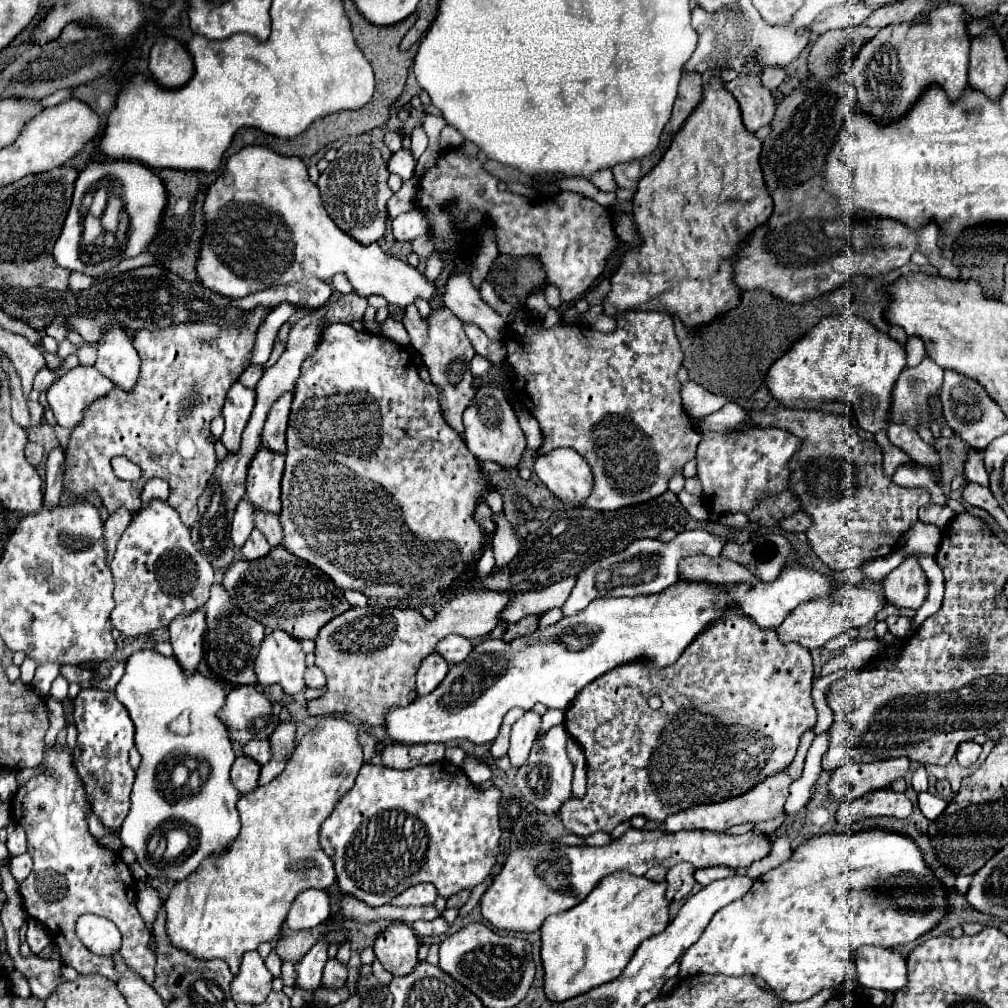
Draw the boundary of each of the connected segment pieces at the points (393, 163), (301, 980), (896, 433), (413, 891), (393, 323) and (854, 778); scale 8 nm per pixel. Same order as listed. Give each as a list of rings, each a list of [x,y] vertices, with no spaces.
[[[401,148],[397,154],[391,156],[389,160],[389,172],[395,172],[401,176],[401,180],[409,180],[413,176],[413,168],[415,168],[415,158],[411,154],[411,150]]]
[[[317,940],[317,944],[303,956],[299,964],[295,964],[297,970],[297,986],[305,990],[315,990],[321,986],[321,974],[323,966],[327,962],[327,950],[331,942],[329,940]]]
[[[889,426],[885,430],[889,442],[897,448],[901,448],[903,452],[907,452],[917,464],[925,466],[925,464],[933,464],[933,460],[939,460],[939,454],[935,454],[921,438],[915,430],[907,428],[907,426]]]
[[[417,884],[417,886],[401,892],[401,896],[393,898],[391,904],[395,904],[395,906],[427,906],[427,904],[433,904],[435,898],[437,898],[437,888],[433,888],[433,884]]]
[[[387,318],[387,320],[383,320],[383,322],[377,322],[377,326],[379,326],[379,334],[381,334],[381,336],[385,336],[385,338],[389,338],[389,340],[395,340],[395,342],[401,344],[401,346],[411,346],[409,336],[407,336],[407,330],[403,328],[401,322],[397,322],[397,320],[393,320],[393,318]]]
[[[891,758],[869,764],[845,764],[831,774],[829,794],[833,800],[843,802],[863,796],[871,790],[889,788],[895,778],[909,772],[911,762],[907,758]]]

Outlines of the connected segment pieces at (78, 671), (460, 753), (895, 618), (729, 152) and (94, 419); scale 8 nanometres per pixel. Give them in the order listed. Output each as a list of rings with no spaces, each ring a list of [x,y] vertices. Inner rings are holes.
[[[63,664],[63,666],[61,666],[61,676],[63,676],[67,682],[83,682],[83,680],[95,678],[95,672],[87,670],[87,668],[81,668],[81,666]]]
[[[449,747],[445,752],[445,759],[449,762],[453,762],[456,766],[461,767],[464,759],[468,755],[462,748],[459,747]]]
[[[893,614],[893,616],[889,616],[885,622],[887,622],[889,632],[891,632],[895,638],[905,638],[905,636],[909,634],[909,628],[911,628],[913,618],[911,618],[911,616],[903,616],[903,614]]]
[[[713,76],[709,84],[703,86],[701,102],[673,136],[665,156],[637,184],[633,196],[633,222],[637,226],[639,244],[621,256],[617,270],[609,278],[611,290],[603,302],[609,316],[615,316],[625,308],[665,310],[693,328],[693,324],[705,324],[705,320],[713,320],[713,316],[719,316],[737,304],[741,290],[733,284],[731,272],[737,242],[741,242],[757,224],[763,224],[769,218],[769,212],[773,212],[773,202],[759,166],[759,152],[761,142],[755,134],[745,130],[737,100],[729,96],[721,78]]]
[[[257,306],[249,312],[243,312],[237,324],[221,328],[219,338],[215,342],[199,342],[199,336],[195,334],[197,324],[191,324],[191,322],[171,324],[169,328],[157,328],[153,332],[137,330],[133,338],[133,346],[141,358],[139,380],[133,386],[133,390],[123,390],[115,386],[109,394],[105,394],[103,398],[97,398],[85,412],[81,424],[77,424],[71,430],[69,448],[65,452],[65,466],[67,466],[65,486],[69,486],[77,496],[85,492],[97,492],[109,512],[115,512],[121,504],[129,512],[135,512],[141,502],[139,496],[143,486],[151,478],[163,478],[169,482],[169,488],[171,488],[169,506],[173,506],[179,512],[185,526],[191,526],[197,518],[197,496],[201,496],[217,464],[209,424],[215,416],[221,414],[225,392],[249,368],[257,330],[271,312],[273,308],[269,306]],[[115,456],[125,456],[127,460],[137,464],[143,470],[143,476],[137,482],[125,482],[117,478],[111,466],[111,460]]]

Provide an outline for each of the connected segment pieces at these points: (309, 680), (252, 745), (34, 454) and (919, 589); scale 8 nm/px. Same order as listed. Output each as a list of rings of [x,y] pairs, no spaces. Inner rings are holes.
[[[309,666],[305,670],[305,684],[309,688],[321,688],[321,686],[325,686],[325,674],[317,666]]]
[[[251,740],[247,746],[245,746],[245,756],[253,758],[255,762],[259,762],[261,766],[267,764],[271,758],[273,758],[273,752],[271,752],[271,742],[269,740]]]
[[[29,442],[27,448],[25,448],[25,456],[27,456],[27,462],[37,468],[39,462],[43,460],[43,446],[35,444],[35,442]]]
[[[909,554],[901,566],[883,580],[883,590],[889,602],[899,608],[921,608],[929,592],[929,580],[919,564],[919,556]]]

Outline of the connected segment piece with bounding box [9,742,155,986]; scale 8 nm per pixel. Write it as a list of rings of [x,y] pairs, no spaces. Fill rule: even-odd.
[[[57,742],[47,748],[43,762],[37,766],[37,774],[31,776],[19,790],[17,794],[11,798],[11,812],[13,818],[19,826],[25,828],[27,832],[27,854],[33,858],[33,870],[31,874],[21,882],[19,892],[23,898],[23,906],[27,910],[29,916],[33,916],[35,920],[39,920],[51,934],[51,938],[55,940],[55,944],[59,946],[59,954],[61,954],[61,962],[65,966],[75,968],[79,974],[83,976],[105,976],[111,982],[119,982],[121,972],[115,968],[111,958],[103,958],[103,956],[95,956],[91,954],[81,940],[75,934],[75,920],[81,914],[97,914],[103,916],[111,922],[115,922],[115,926],[119,928],[121,936],[123,936],[123,944],[121,944],[121,954],[123,954],[123,962],[129,970],[137,972],[149,986],[153,986],[155,980],[155,956],[149,950],[149,932],[135,908],[135,890],[137,884],[129,872],[129,866],[121,860],[121,854],[115,850],[109,850],[105,846],[99,844],[99,840],[95,836],[91,836],[89,826],[87,826],[87,812],[91,810],[89,800],[87,800],[87,792],[83,786],[83,780],[77,774],[77,768],[73,764],[73,754],[67,750],[67,746],[59,746]]]

